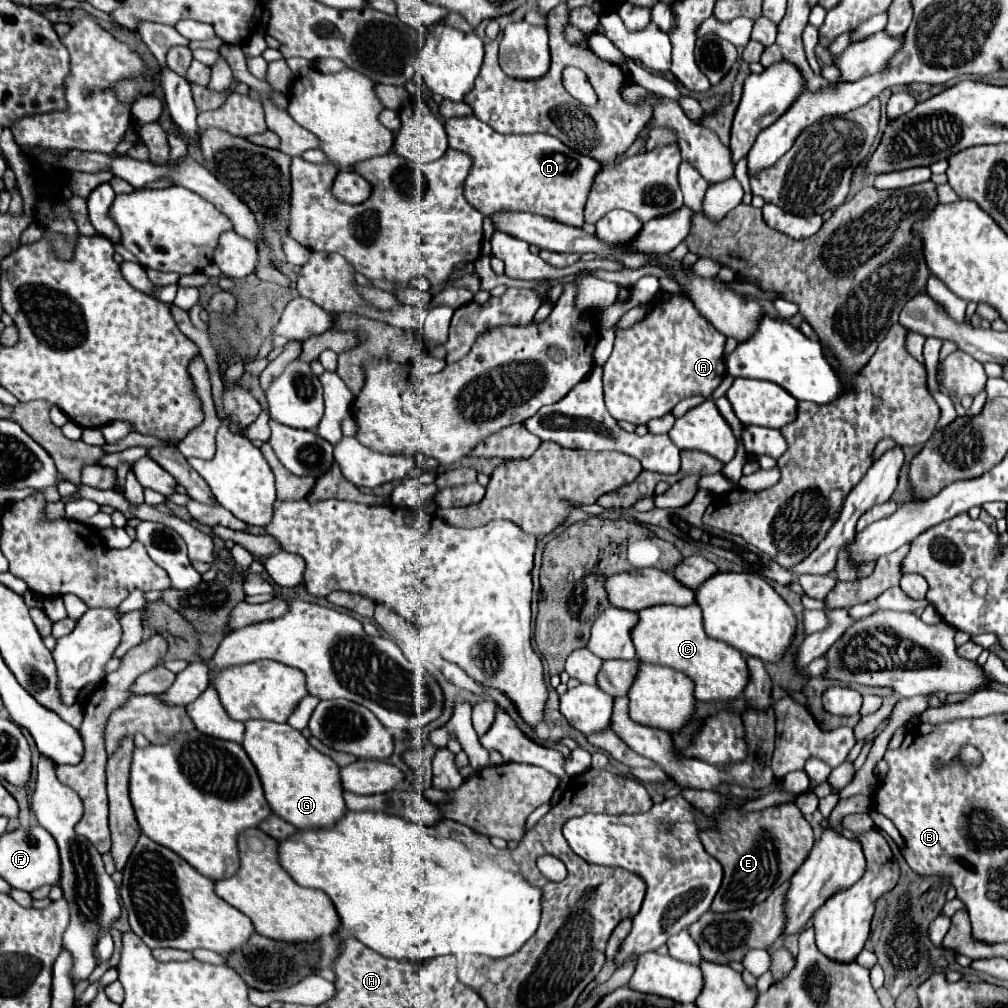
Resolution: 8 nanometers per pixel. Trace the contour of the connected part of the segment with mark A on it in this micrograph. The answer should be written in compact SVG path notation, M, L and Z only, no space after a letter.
M670 293L668 299L660 299L660 303L630 329L616 329L614 351L604 365L604 403L608 413L616 421L628 421L634 425L646 425L650 419L664 417L674 409L674 405L692 395L700 395L710 399L714 389L722 383L726 375L724 365L724 343L726 337L702 319L702 315L692 307L692 301L680 293Z

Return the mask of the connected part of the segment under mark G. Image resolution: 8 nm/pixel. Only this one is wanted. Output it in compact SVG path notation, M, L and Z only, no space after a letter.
M246 721L242 747L252 759L272 813L292 823L296 829L332 827L348 809L344 805L338 765L310 747L306 737L288 723Z

